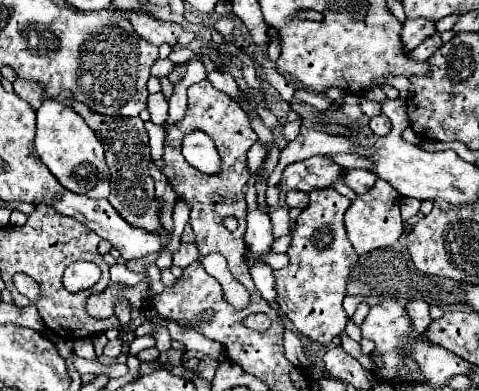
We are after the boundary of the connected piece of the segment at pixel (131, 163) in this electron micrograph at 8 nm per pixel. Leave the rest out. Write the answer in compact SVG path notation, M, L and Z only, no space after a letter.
M71 101L71 107L77 115L85 119L85 123L95 131L97 139L105 147L105 161L111 169L111 195L109 203L113 209L133 227L141 227L147 233L157 233L161 229L159 223L159 203L155 201L155 187L153 177L149 173L149 137L143 127L141 117L129 117L129 119L117 119L117 117L105 117L89 111L83 107L83 103Z

